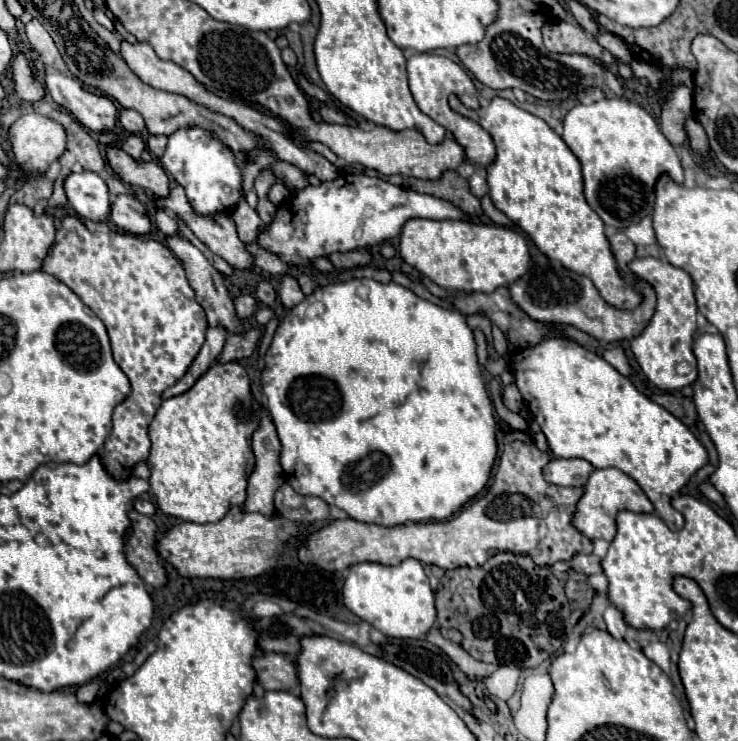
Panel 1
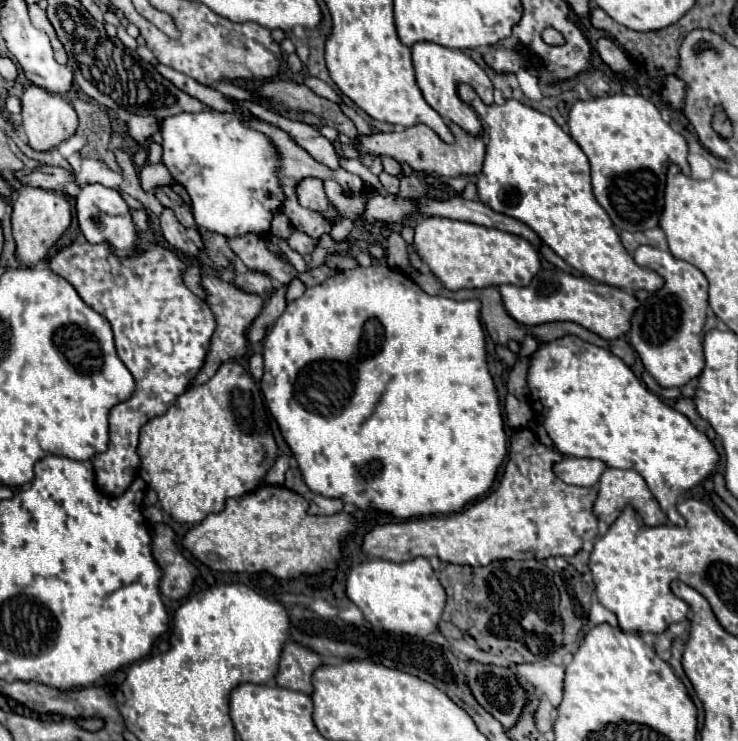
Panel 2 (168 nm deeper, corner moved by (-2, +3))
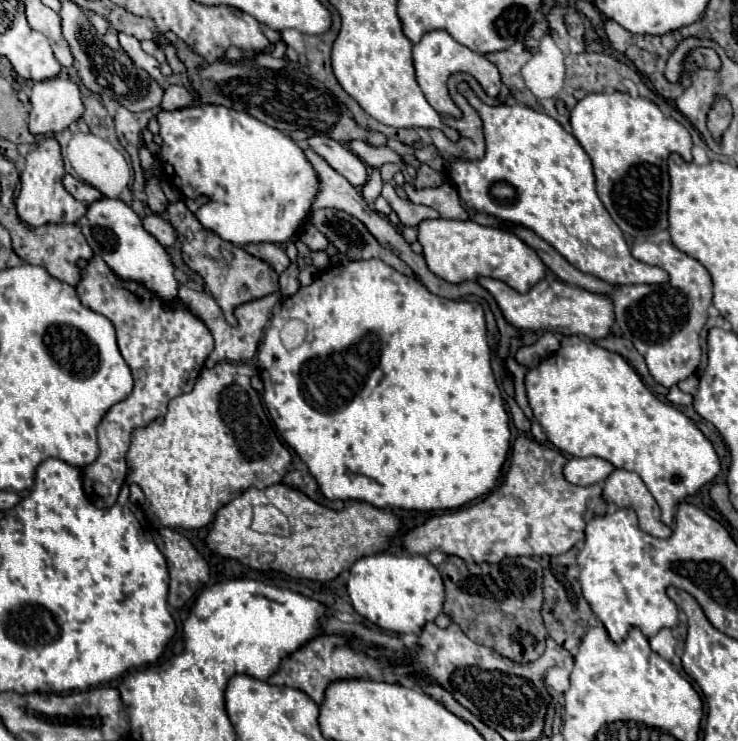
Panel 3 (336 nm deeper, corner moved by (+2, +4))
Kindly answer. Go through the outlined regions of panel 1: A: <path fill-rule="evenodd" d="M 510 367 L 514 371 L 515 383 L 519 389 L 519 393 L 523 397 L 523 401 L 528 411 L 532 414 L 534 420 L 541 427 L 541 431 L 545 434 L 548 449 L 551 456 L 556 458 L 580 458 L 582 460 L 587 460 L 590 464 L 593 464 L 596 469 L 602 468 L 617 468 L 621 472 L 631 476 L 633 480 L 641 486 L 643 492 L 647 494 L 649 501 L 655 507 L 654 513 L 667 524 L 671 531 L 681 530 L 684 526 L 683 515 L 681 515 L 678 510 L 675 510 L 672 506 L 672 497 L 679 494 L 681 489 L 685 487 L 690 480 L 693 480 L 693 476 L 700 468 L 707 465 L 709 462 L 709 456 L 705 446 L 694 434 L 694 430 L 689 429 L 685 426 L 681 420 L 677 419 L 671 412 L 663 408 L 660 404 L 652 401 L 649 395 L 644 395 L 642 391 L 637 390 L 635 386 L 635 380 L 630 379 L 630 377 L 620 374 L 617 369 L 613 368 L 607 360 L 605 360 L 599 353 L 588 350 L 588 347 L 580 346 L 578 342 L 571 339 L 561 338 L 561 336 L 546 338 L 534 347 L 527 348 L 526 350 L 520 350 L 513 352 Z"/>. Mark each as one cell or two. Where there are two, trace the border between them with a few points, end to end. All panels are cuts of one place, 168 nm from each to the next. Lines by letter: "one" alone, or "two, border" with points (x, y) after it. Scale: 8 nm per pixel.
A: one

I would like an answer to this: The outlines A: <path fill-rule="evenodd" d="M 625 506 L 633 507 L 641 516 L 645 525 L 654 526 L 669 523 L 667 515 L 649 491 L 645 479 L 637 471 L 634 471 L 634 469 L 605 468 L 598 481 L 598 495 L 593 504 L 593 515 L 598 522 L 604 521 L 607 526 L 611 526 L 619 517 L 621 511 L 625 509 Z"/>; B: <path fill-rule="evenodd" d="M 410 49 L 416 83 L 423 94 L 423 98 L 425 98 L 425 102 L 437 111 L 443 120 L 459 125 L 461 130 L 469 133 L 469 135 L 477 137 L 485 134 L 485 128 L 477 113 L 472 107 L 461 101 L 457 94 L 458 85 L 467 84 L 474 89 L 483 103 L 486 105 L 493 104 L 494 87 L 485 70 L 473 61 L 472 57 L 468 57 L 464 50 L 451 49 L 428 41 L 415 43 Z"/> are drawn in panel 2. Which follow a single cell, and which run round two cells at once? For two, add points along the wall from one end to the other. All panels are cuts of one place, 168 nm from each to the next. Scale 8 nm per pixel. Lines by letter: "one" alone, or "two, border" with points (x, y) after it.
A: one
B: one

